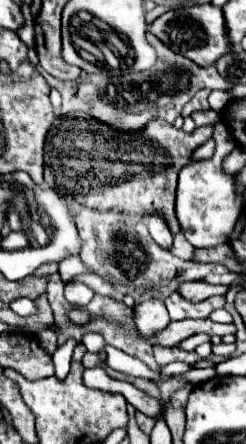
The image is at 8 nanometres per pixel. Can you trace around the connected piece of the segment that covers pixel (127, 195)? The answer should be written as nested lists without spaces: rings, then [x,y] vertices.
[[[86,113],[80,117],[70,115],[58,115],[46,135],[44,143],[44,179],[48,187],[58,191],[58,195],[64,195],[64,199],[70,199],[72,203],[98,209],[98,211],[126,211],[130,215],[160,215],[172,235],[180,233],[180,225],[174,215],[174,193],[176,193],[176,181],[178,171],[190,161],[190,155],[200,143],[206,143],[212,137],[212,125],[198,127],[192,133],[186,133],[182,129],[174,129],[164,119],[152,119],[144,129],[140,131],[118,131],[106,123],[98,123],[98,119],[90,119]]]

